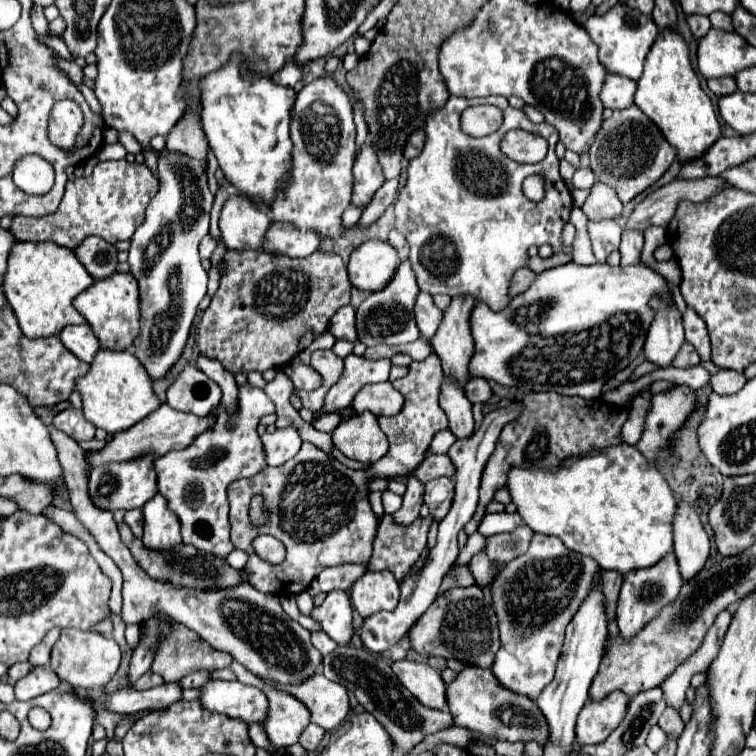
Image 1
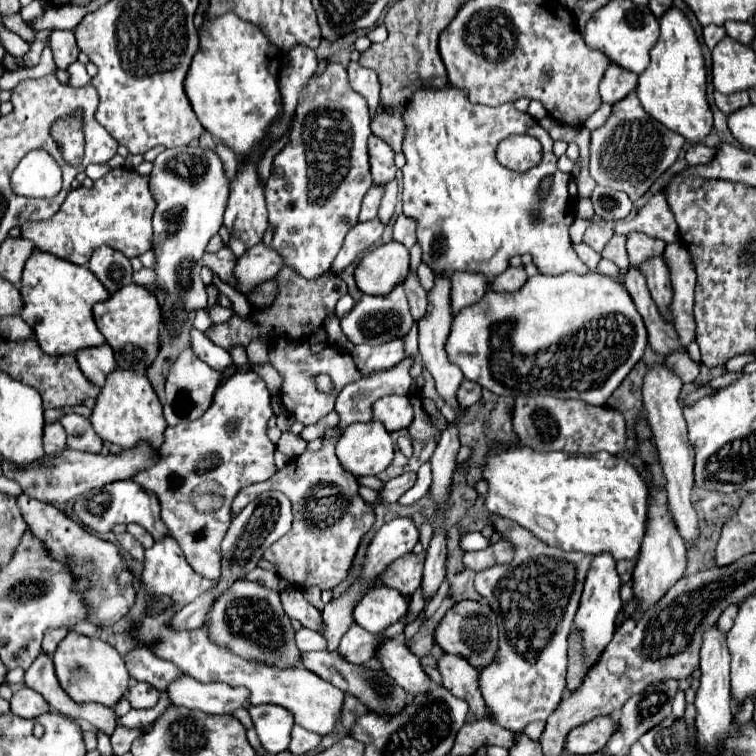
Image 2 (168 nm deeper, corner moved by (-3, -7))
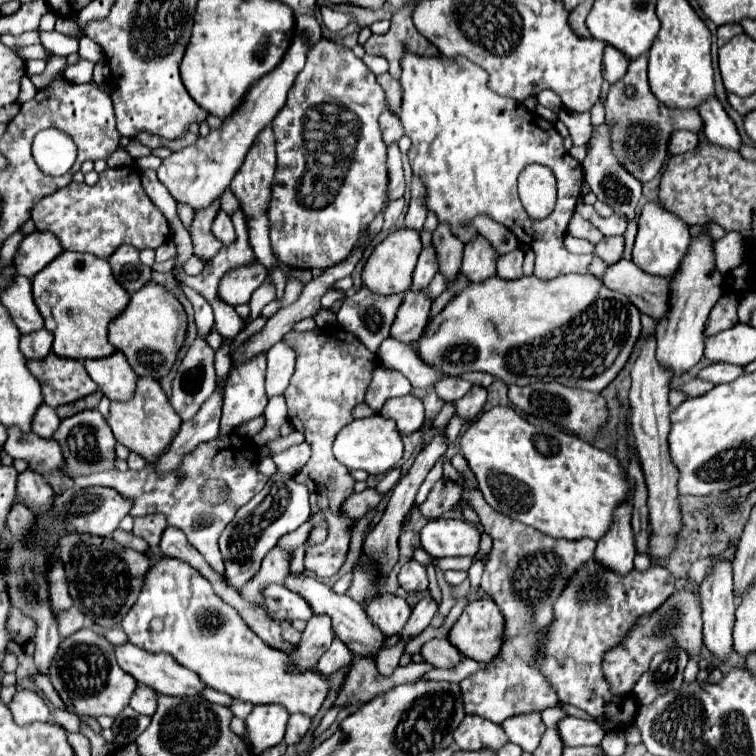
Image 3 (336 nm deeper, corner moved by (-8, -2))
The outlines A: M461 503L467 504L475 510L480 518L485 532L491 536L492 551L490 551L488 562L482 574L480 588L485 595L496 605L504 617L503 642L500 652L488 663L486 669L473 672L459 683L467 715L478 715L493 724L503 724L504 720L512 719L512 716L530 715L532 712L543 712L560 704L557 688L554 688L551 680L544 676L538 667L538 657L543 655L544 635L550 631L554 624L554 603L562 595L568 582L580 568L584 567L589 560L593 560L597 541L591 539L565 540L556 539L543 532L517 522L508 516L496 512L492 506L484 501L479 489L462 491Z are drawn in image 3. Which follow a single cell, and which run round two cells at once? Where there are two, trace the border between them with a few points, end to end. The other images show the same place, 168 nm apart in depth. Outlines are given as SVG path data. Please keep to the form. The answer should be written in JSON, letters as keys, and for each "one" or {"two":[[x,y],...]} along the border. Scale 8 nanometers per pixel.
{"A":"one"}

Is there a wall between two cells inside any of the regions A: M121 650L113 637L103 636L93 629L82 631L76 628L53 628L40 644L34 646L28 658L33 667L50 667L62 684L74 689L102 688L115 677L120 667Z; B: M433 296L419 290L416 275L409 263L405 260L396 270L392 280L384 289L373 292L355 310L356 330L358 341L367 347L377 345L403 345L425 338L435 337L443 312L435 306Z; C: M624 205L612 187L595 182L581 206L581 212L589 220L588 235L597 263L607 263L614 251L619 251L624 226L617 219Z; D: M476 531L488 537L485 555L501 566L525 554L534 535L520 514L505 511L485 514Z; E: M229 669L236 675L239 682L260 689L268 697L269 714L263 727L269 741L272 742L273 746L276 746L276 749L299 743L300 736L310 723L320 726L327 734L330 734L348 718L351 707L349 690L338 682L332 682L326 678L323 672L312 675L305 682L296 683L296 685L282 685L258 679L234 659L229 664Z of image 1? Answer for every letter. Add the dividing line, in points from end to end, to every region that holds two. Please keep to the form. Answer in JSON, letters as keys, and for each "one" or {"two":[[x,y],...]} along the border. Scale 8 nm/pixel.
{"A":{"two":[[61,629],[51,647],[49,666]]},"B":{"two":[[421,291],[416,296],[413,307],[415,324],[421,336]]},"C":{"two":[[616,220],[614,218],[604,218],[599,221],[589,222]]},"D":{"two":[[524,525],[522,524],[513,530],[496,533],[488,537]]},"E":{"two":[[274,685],[297,697],[306,706],[311,722]]}}

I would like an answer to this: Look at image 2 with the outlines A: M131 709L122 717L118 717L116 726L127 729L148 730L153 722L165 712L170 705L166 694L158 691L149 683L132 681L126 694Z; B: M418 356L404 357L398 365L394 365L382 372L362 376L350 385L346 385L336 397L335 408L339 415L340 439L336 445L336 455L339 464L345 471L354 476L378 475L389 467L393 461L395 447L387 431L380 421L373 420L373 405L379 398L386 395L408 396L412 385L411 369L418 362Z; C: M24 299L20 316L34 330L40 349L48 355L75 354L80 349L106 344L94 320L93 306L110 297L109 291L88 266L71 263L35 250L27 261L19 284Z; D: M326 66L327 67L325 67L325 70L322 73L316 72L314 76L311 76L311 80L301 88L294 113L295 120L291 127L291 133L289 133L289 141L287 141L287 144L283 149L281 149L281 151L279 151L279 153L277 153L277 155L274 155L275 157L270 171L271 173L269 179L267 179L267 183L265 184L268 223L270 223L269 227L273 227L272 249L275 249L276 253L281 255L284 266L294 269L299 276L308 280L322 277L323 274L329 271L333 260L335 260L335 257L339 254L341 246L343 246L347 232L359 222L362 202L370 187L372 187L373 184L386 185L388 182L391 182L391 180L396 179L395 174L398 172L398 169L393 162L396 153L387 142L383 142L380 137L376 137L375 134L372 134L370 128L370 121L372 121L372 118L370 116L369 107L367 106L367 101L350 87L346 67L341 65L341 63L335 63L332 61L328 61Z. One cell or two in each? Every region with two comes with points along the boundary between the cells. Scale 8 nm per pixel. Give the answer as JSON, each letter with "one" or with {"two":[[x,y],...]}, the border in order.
{"A":{"two":[[162,693],[156,703],[150,708],[131,708]]},"B":{"two":[[372,420],[356,421],[341,431]]},"C":"one","D":{"two":[[371,133],[367,138],[367,151],[370,175],[374,183]]}}

